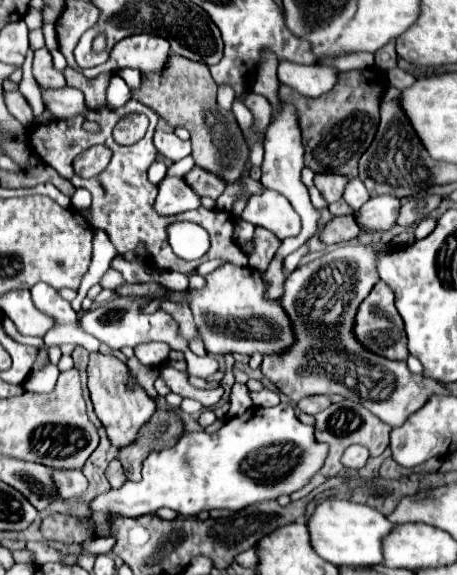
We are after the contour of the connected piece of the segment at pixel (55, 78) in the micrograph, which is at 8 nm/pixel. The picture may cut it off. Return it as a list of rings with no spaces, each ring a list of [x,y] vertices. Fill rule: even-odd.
[[[46,48],[34,52],[32,72],[34,72],[36,82],[38,82],[40,86],[44,86],[44,90],[48,90],[48,88],[64,88],[64,86],[66,86],[64,76],[54,70],[54,66],[52,66],[52,56],[50,56],[50,52],[48,52]]]

